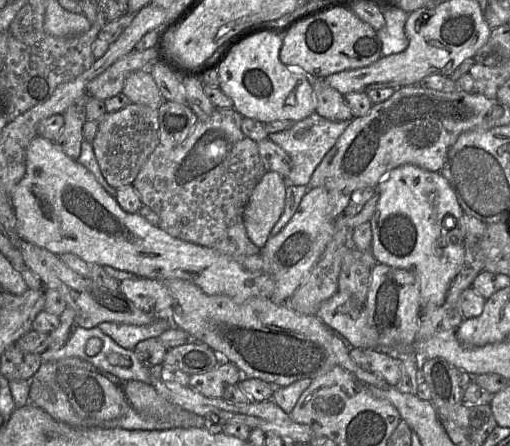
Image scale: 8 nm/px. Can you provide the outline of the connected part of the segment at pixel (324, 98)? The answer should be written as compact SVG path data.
M310 78L316 97L316 113L330 121L351 121L354 117L344 95L329 86L324 78Z

